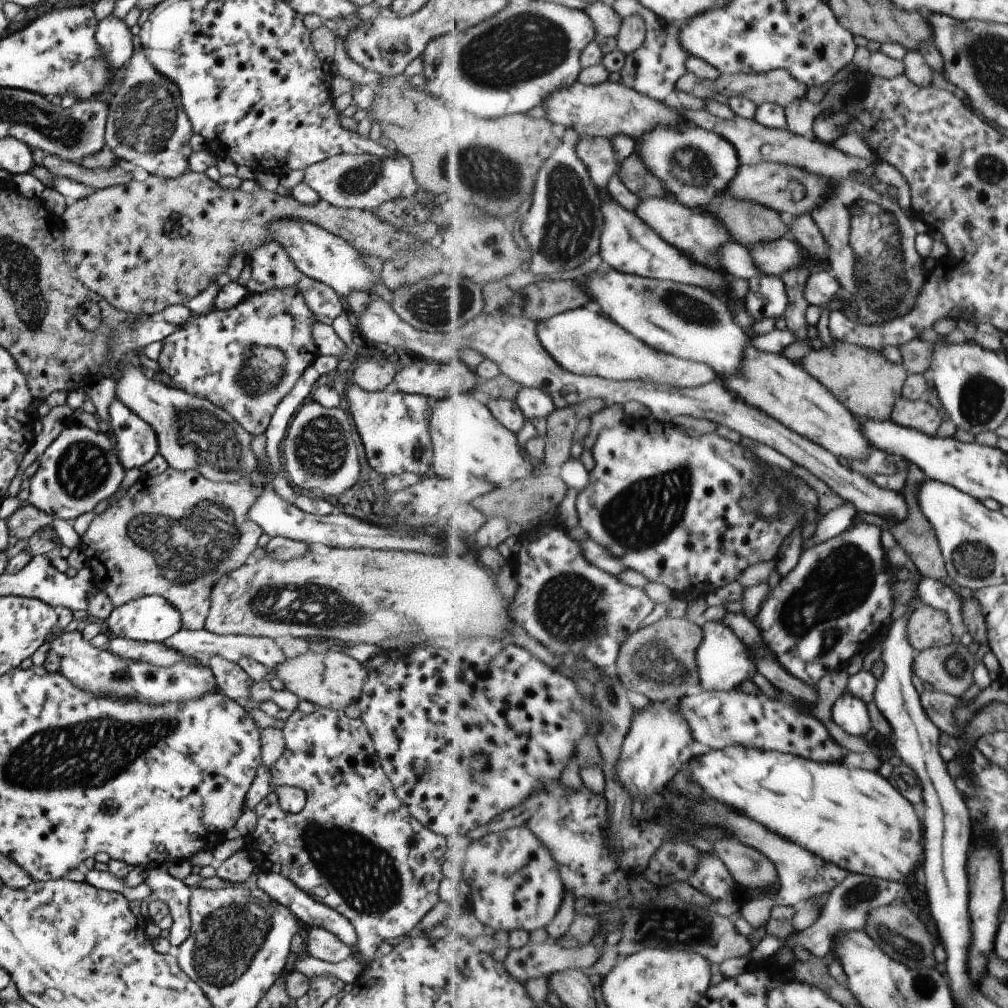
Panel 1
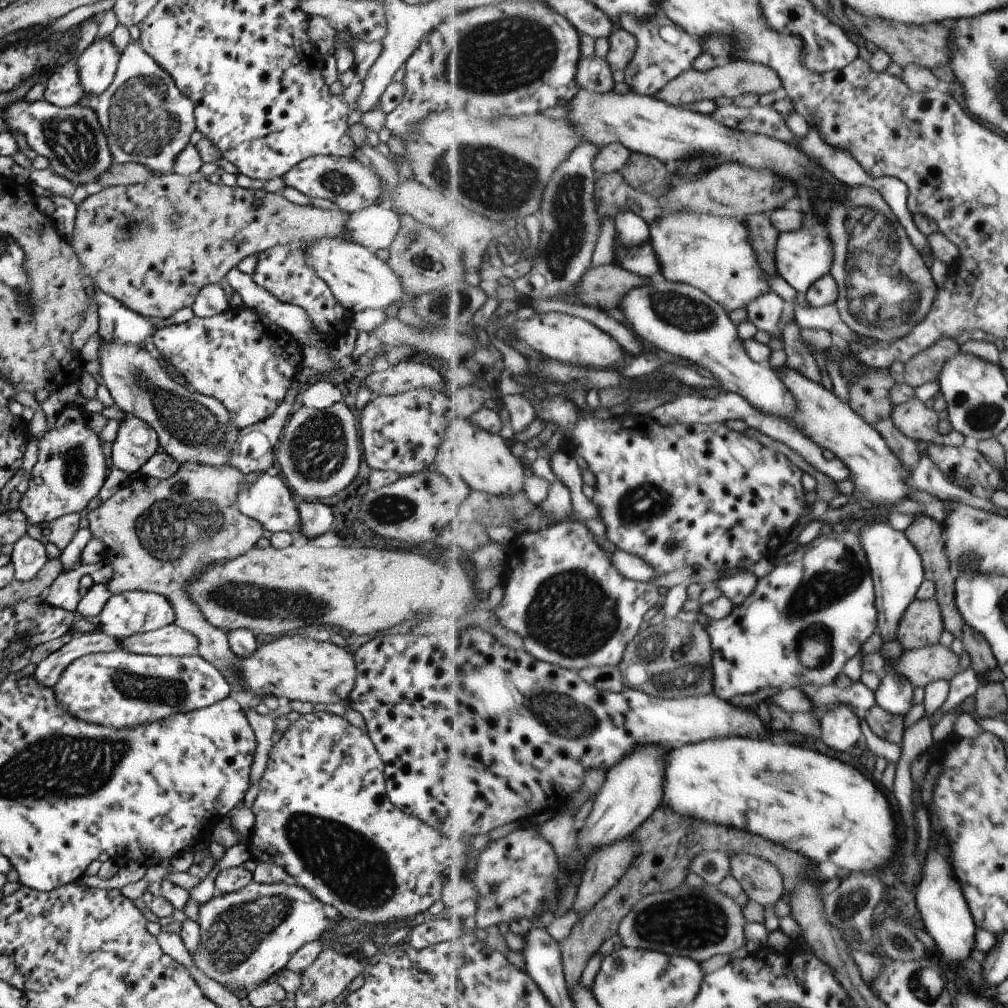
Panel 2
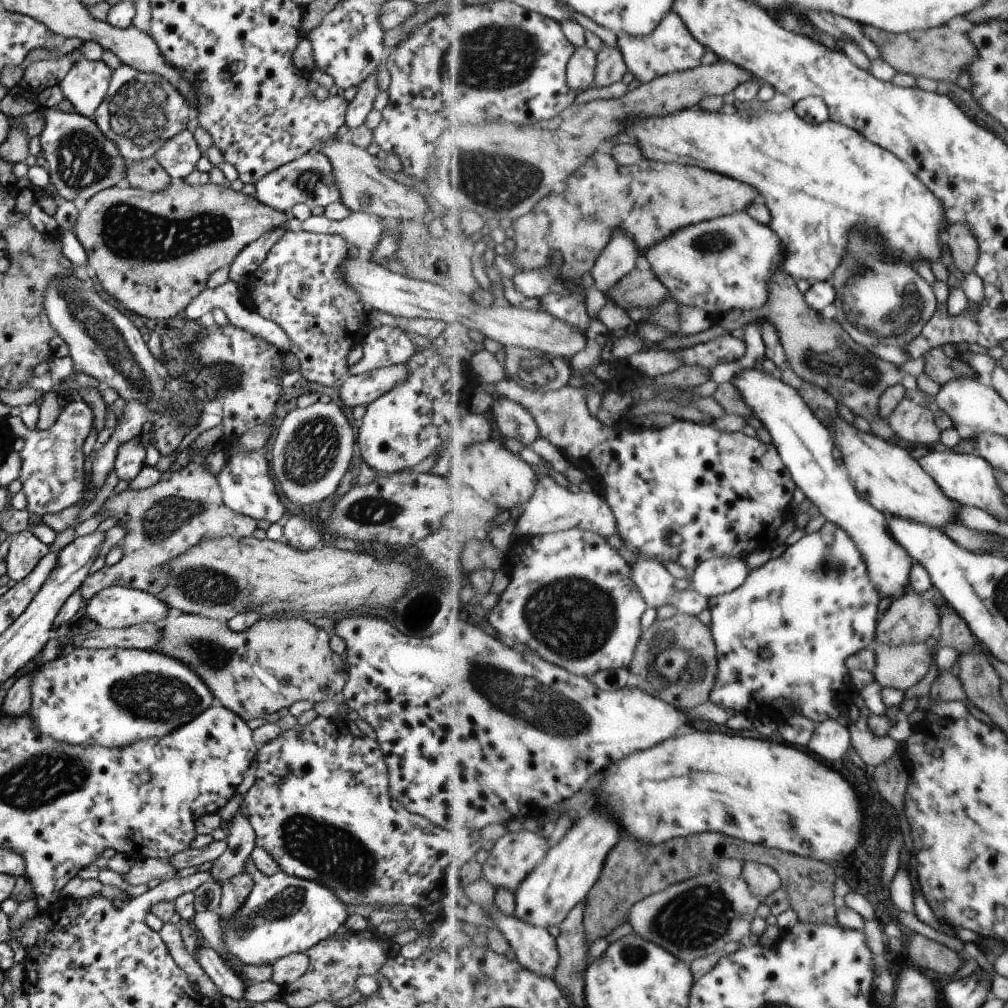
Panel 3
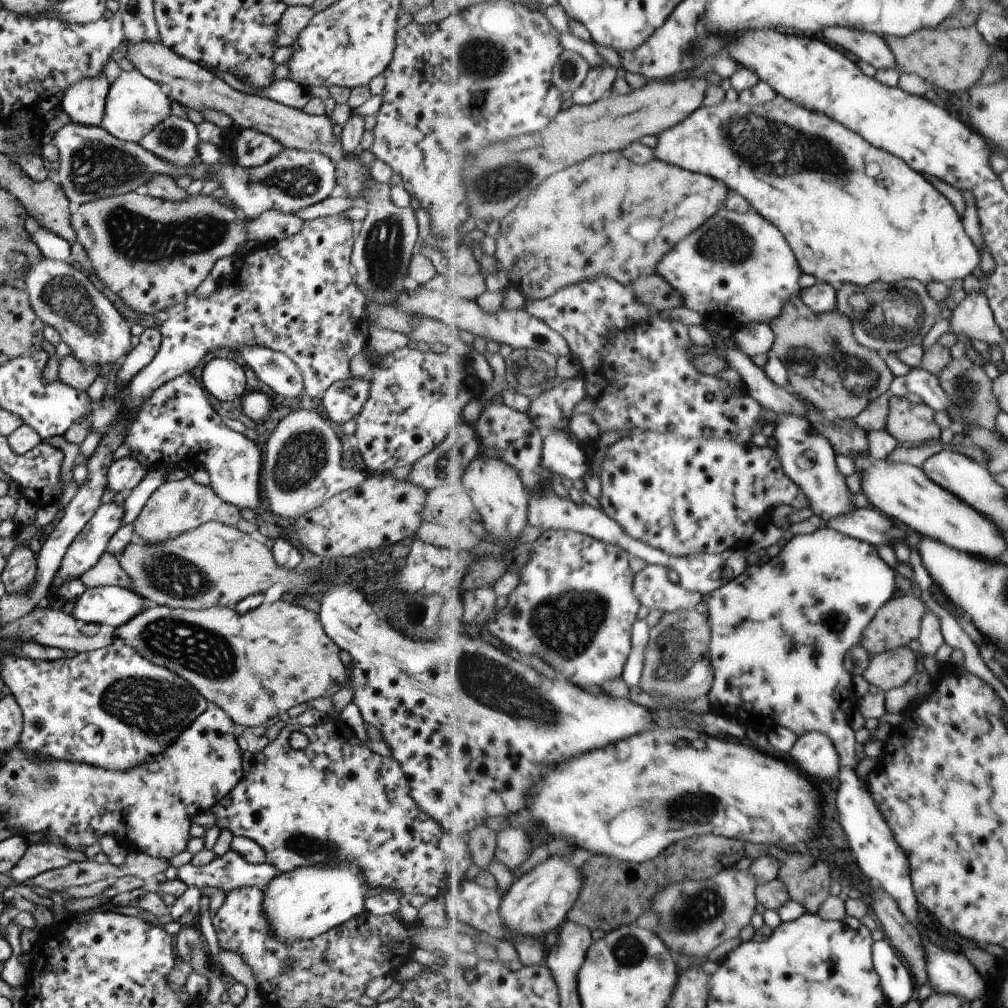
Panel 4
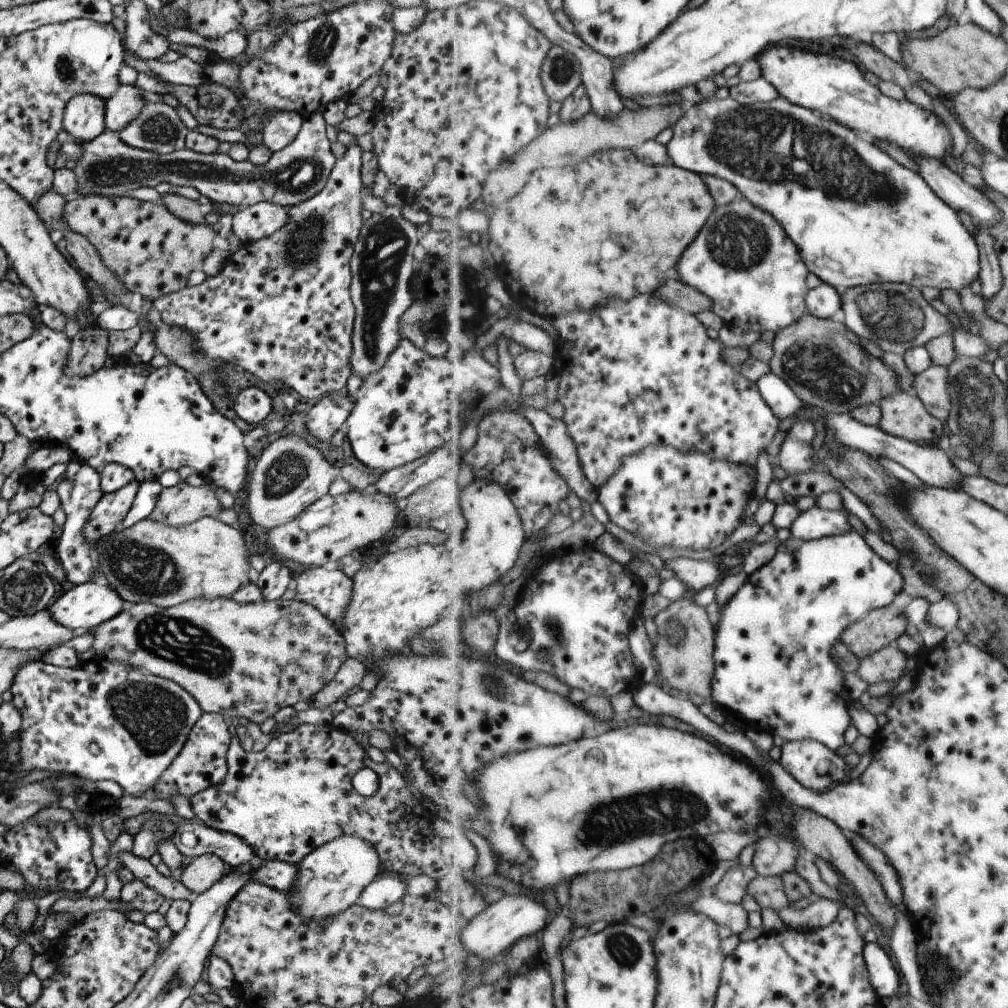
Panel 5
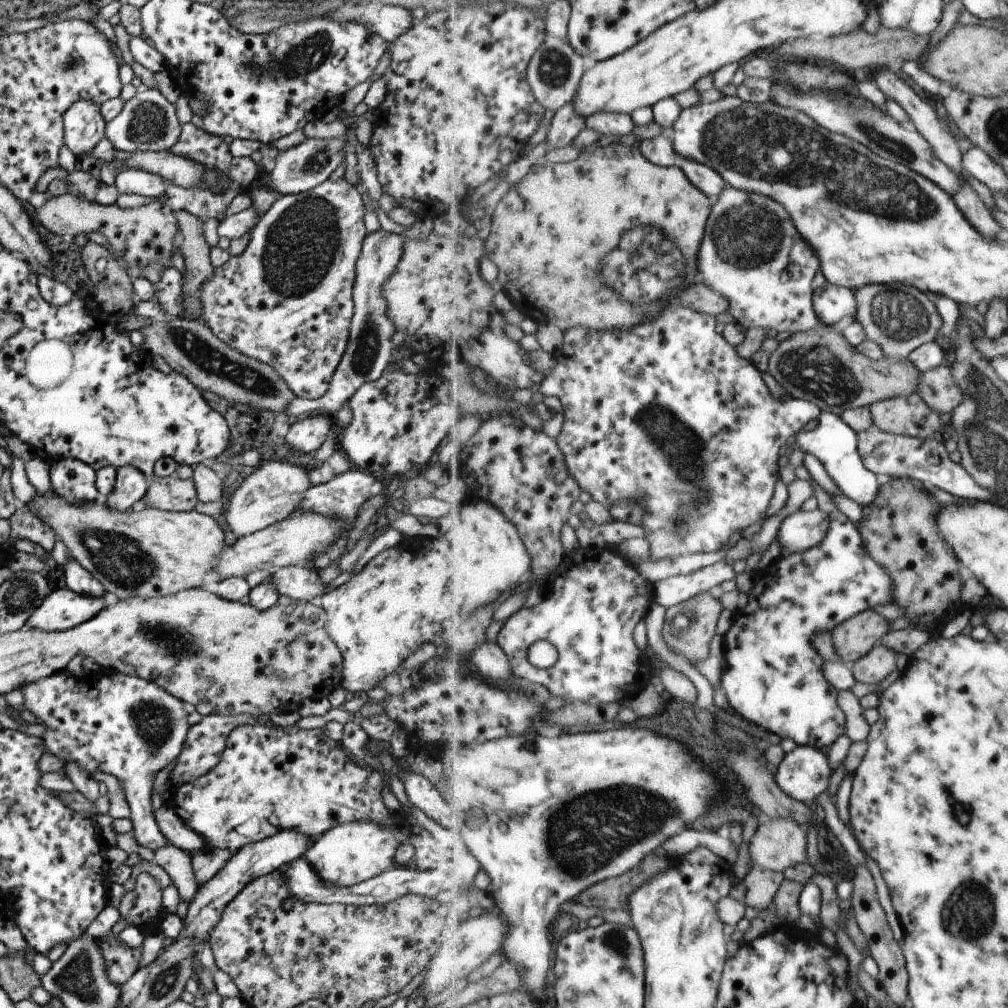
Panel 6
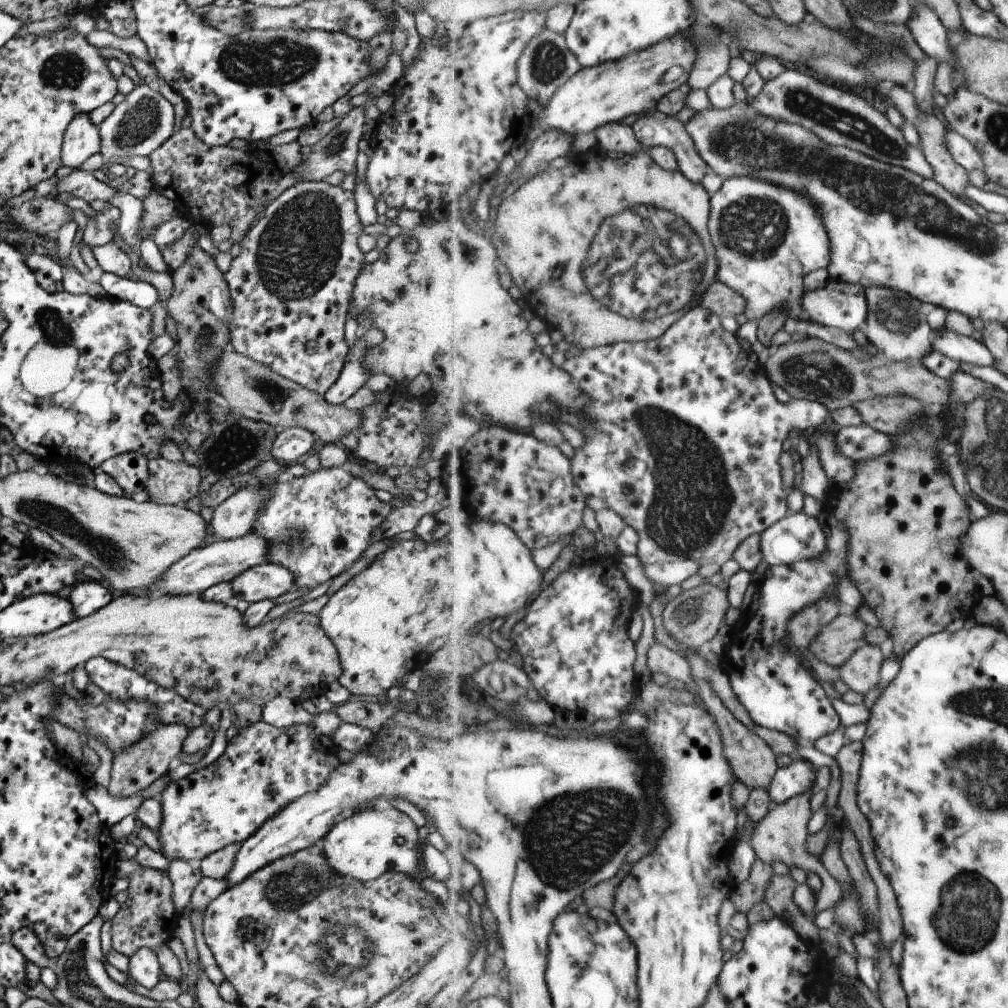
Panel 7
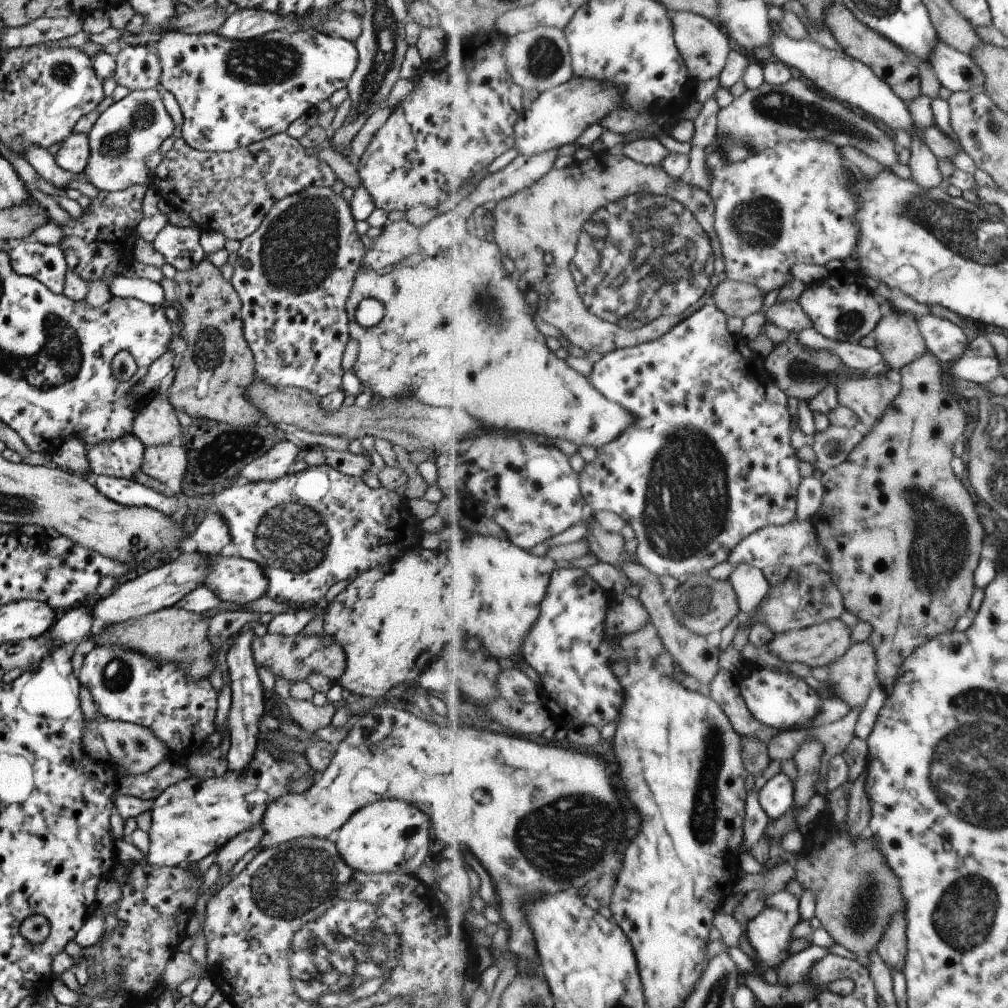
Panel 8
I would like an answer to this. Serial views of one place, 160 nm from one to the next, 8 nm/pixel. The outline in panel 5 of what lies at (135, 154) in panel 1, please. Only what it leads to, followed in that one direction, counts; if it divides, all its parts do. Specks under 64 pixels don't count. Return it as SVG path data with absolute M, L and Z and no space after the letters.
M118 84L116 91L104 100L104 128L109 131L123 130L146 103L140 88L130 84Z

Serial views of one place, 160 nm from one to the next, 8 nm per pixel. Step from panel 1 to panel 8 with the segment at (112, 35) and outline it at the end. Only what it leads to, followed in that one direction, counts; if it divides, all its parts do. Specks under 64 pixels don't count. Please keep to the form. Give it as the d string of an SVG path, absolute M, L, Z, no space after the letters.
M71 133L61 141L54 161L65 170L81 173L89 158L89 143L86 134Z

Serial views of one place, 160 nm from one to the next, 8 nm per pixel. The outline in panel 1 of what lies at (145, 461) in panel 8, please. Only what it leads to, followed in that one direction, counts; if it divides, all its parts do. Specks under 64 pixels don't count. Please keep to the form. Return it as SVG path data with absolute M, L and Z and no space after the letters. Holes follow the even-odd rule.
M167 467L160 475L153 477L141 476L128 489L126 494L112 506L108 506L103 512L93 517L85 532L79 536L80 547L85 554L85 566L90 570L92 576L92 586L107 595L109 602L113 607L121 606L126 602L138 599L142 596L157 595L166 600L175 610L178 610L181 626L183 629L197 630L204 625L210 603L210 592L215 581L221 576L226 575L229 571L238 569L243 566L247 556L255 550L257 538L261 536L260 526L248 517L248 510L252 504L259 498L264 487L263 480L253 483L249 478L241 477L236 483L214 483L203 478L199 473L192 470L178 471ZM211 657L207 661L207 666L214 676L214 681L219 691L227 698L239 703L256 722L259 730L265 727L275 727L282 729L284 722L276 720L275 717L266 716L258 710L257 705L249 702L250 678L245 674L238 663L232 663L221 657Z

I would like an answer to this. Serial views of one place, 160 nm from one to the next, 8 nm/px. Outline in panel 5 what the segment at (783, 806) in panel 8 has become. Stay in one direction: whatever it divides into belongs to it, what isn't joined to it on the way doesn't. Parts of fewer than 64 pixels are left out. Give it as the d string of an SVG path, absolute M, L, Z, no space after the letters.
M813 739L786 741L779 763L797 781L818 793L831 789L851 772L843 756Z

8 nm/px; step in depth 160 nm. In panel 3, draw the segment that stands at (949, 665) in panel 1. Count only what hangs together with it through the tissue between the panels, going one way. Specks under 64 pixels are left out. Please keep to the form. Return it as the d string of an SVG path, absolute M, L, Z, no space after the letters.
M925 643L875 646L876 667L873 677L882 688L909 690L927 676L936 649Z

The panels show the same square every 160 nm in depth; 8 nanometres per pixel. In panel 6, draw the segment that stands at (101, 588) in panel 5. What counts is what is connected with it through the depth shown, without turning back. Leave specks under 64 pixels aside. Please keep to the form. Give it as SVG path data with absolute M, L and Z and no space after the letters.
M64 587L45 595L25 625L45 632L64 631L87 622L104 606L103 597L77 594Z

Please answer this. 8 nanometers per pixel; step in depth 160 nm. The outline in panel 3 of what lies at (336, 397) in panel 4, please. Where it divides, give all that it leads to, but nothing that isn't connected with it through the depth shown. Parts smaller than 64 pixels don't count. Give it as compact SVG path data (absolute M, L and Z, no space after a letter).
M405 363L375 369L358 375L349 375L338 386L338 398L345 405L368 405L373 399L385 394L393 385L403 382L410 372Z

